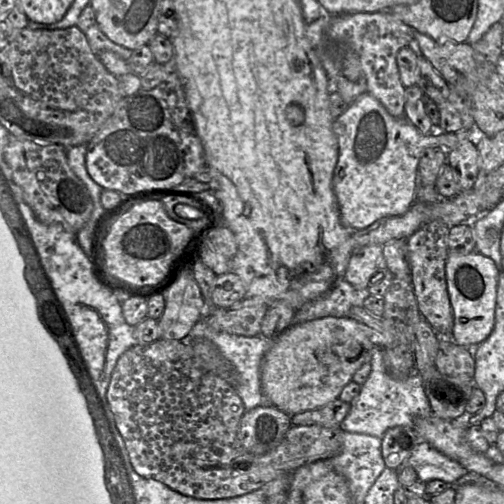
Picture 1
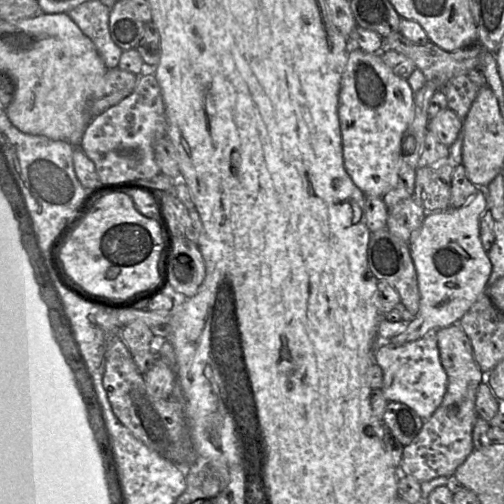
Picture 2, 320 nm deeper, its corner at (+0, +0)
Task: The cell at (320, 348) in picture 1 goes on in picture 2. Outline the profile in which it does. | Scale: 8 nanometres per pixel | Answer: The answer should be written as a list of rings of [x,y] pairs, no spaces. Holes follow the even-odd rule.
[[[477,194],[458,209],[426,213],[421,227],[409,242],[417,274],[420,308],[405,332],[390,338],[389,343],[402,346],[422,338],[429,330],[458,324],[479,296],[487,290],[492,265],[480,239],[480,219],[487,210],[485,194]]]

